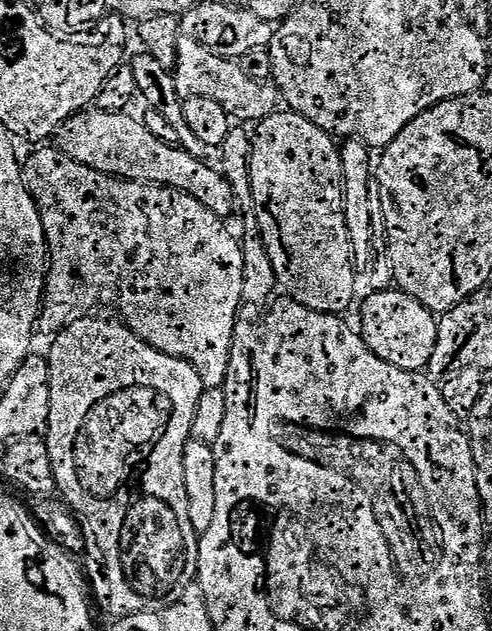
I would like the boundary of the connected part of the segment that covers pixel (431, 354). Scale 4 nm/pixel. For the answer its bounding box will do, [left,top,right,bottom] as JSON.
[366,288,448,373]

